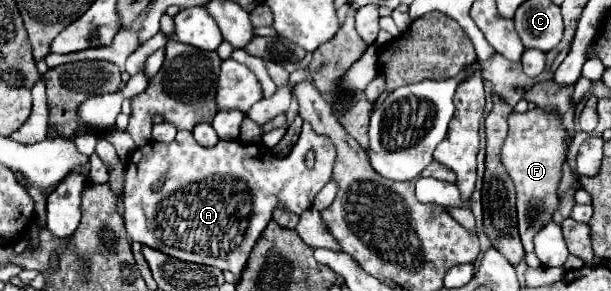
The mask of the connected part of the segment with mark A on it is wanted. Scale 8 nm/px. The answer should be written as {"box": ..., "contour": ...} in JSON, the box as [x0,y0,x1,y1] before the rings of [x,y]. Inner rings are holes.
{"box":[125,122,337,274],"contour":[[[305,122],[305,128],[301,130],[301,136],[297,140],[297,144],[291,148],[291,152],[285,156],[285,158],[275,158],[273,152],[263,146],[263,144],[243,144],[243,142],[237,142],[237,140],[219,140],[215,146],[211,148],[205,148],[201,144],[195,142],[193,134],[191,132],[177,132],[177,140],[165,144],[165,142],[151,142],[151,144],[145,144],[143,148],[137,148],[129,162],[127,162],[127,176],[125,176],[125,228],[127,228],[127,234],[131,240],[139,242],[139,244],[145,244],[145,246],[151,246],[155,250],[161,250],[173,258],[179,258],[179,260],[185,260],[185,262],[197,262],[197,264],[207,264],[207,266],[215,266],[219,270],[229,270],[233,274],[241,274],[243,268],[245,268],[245,262],[249,258],[249,252],[251,252],[251,246],[255,246],[257,238],[261,236],[261,232],[265,230],[265,226],[269,224],[271,216],[273,216],[273,208],[277,206],[285,206],[289,208],[291,212],[295,214],[303,214],[305,210],[309,210],[313,206],[313,198],[317,196],[317,192],[331,180],[331,172],[333,172],[333,164],[335,164],[335,158],[337,158],[337,152],[335,152],[335,144],[331,142],[331,138],[327,136],[319,136],[315,134],[315,130],[311,128],[309,122]],[[307,150],[315,150],[315,166],[313,168],[307,168],[303,164],[303,156],[307,154]],[[163,180],[161,188],[159,190],[153,190],[153,186]]]}

